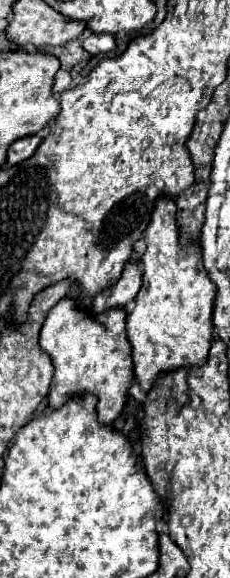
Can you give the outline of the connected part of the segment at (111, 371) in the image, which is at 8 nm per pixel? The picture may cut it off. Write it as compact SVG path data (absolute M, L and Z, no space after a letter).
M127 262L121 278L103 290L93 300L93 310L99 316L87 316L81 312L73 298L59 300L41 328L39 346L45 354L51 356L55 374L49 388L49 408L57 410L63 406L71 396L87 392L97 396L97 420L109 426L121 412L125 404L125 394L129 392L131 378L133 378L133 362L131 362L131 344L127 340L125 330L125 310L111 310L111 308L125 308L127 302L133 302L141 288L141 272L135 262Z

